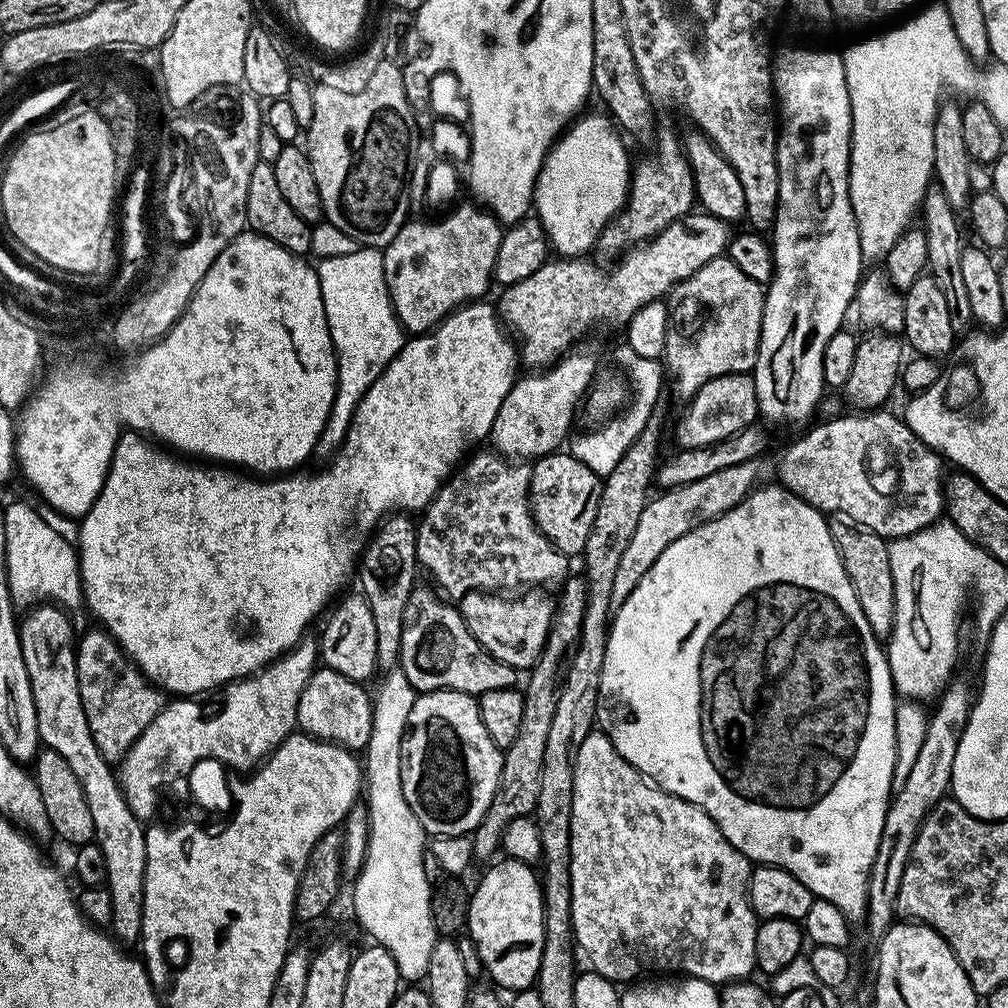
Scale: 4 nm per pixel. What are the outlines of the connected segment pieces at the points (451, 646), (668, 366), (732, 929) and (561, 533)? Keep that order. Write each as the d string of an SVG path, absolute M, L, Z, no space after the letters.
M417 586L412 589L402 626L398 667L404 671L406 678L410 678L410 686L414 686L420 694L464 692L467 696L477 698L486 694L486 690L517 687L517 669L494 659L476 641L474 634L470 634L466 622L460 617L459 607L441 599L435 587L427 587Z
M731 258L706 262L690 278L677 284L666 297L668 333L662 357L672 392L681 402L698 394L706 382L736 372L751 373L760 352L766 292Z
M593 730L586 734L582 746L578 746L578 758L574 762L574 794L570 814L570 886L574 944L579 951L581 948L588 955L588 960L592 963L589 964L591 971L602 974L613 982L632 982L645 974L683 974L717 986L730 984L734 980L749 979L753 975L751 972L757 971L754 938L758 917L748 901L748 879L752 876L752 870L753 865L748 857L724 837L720 827L701 808L674 794L663 792L637 768L630 766L630 762L626 762L626 758L618 754L614 742L610 742L605 732Z
M557 450L549 456L539 457L531 465L531 470L528 501L538 530L546 534L546 538L563 556L579 557L586 546L586 538L590 538L594 514L598 514L601 477L590 470L590 466L578 462L578 458L574 458L568 450Z

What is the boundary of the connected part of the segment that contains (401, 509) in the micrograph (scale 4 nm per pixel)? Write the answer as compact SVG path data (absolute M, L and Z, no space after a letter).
M488 302L465 304L463 308L451 312L432 331L413 335L405 343L398 355L386 366L386 370L382 370L374 386L366 390L362 402L358 404L358 410L354 412L350 430L342 446L325 463L329 464L321 472L296 470L291 474L257 478L255 475L245 474L243 471L233 470L228 466L209 466L204 462L193 462L191 459L181 458L135 430L125 431L121 435L112 455L112 464L108 467L108 476L104 479L102 490L90 506L90 510L79 521L80 577L84 587L84 602L87 611L93 612L101 620L97 621L104 631L109 632L120 643L120 649L134 661L147 680L151 680L165 693L173 692L171 694L173 697L196 698L221 688L223 684L231 684L234 680L242 680L245 676L259 672L261 668L271 664L273 660L277 660L305 639L307 632L304 631L311 626L312 619L324 607L325 609L329 607L328 599L347 582L351 572L353 575L354 565L358 560L358 544L356 548L351 534L348 533L348 527L352 524L352 515L355 512L358 523L375 525L377 521L389 514L416 514L428 507L428 503L436 497L438 489L452 475L457 465L465 459L466 453L475 449L477 447L475 444L483 436L485 439L491 433L498 408L502 406L502 400L506 398L506 394L510 394L512 385L518 379L517 345L506 331L497 309L493 305L491 308L490 305L484 303Z

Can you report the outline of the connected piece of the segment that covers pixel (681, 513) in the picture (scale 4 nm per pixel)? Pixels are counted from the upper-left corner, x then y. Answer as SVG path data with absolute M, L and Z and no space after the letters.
M767 459L747 460L738 466L726 466L726 470L718 470L706 478L698 478L698 482L690 482L686 486L678 486L661 491L661 496L653 495L642 510L642 518L638 518L630 543L618 561L618 571L614 574L614 587L610 590L610 606L613 610L622 606L630 594L634 594L634 586L642 582L642 578L658 562L658 558L678 538L690 534L698 526L726 514L738 502L742 502L761 482L768 482L772 476L772 468Z

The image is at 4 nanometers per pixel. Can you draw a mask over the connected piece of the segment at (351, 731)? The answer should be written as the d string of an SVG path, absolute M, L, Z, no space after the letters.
M317 667L312 673L310 682L306 682L306 690L302 690L302 698L298 698L299 731L315 740L324 740L327 744L340 744L349 752L359 753L367 749L372 729L373 697L359 680L346 678L346 674L338 674L338 670Z

